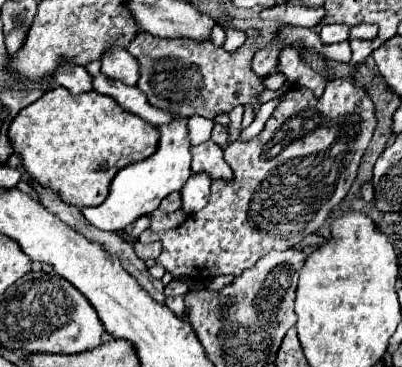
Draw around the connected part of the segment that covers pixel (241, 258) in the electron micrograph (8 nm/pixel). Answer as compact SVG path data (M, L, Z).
M331 80L325 96L319 100L307 88L289 90L259 136L253 140L235 140L225 148L225 162L235 174L233 180L213 180L209 204L197 214L187 216L187 222L183 222L179 228L167 232L145 230L139 240L145 244L155 240L161 242L163 250L159 262L175 280L193 278L203 282L219 274L239 276L243 270L255 266L257 260L261 260L261 256L267 252L289 250L307 234L317 232L317 228L327 220L329 212L347 196L357 176L359 160L373 136L375 124L377 120L373 102L365 90L353 86L349 80Z

